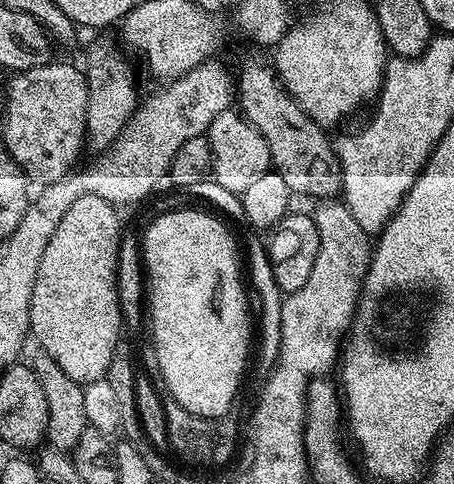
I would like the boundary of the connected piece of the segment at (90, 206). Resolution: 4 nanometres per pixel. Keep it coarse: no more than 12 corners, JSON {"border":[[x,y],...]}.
{"border":[[118,209],[63,214],[29,330],[82,386],[108,373],[123,319]]}

